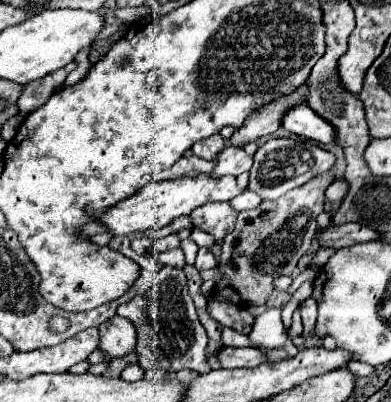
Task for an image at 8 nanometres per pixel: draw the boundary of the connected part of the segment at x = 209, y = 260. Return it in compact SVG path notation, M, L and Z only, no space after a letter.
M200 248L198 250L198 256L196 256L196 262L194 266L202 272L202 270L210 270L216 266L216 260L214 260L214 254L208 250L208 248Z

